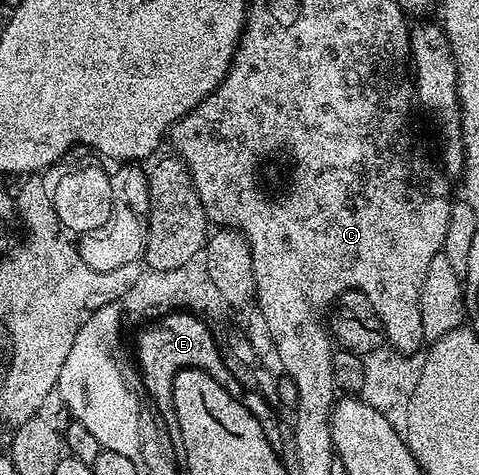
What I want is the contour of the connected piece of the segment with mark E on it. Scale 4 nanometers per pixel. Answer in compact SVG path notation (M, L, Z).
M183 311L170 313L155 323L141 328L144 330L136 337L136 361L140 364L141 375L144 376L144 389L148 392L149 399L153 401L149 402L166 427L170 443L174 443L177 447L182 446L182 430L178 427L178 415L174 411L172 398L172 384L176 373L180 369L200 369L201 372L210 375L210 379L226 387L226 391L230 391L230 395L234 395L234 399L241 401L246 411L250 411L250 415L258 419L264 438L271 443L273 449L283 450L286 442L284 433L280 430L280 417L276 414L277 406L269 403L257 390L242 387L242 383L238 383L238 379L230 375L224 362L224 353L216 346L216 337L212 334L211 328L213 329L213 326L203 316Z

